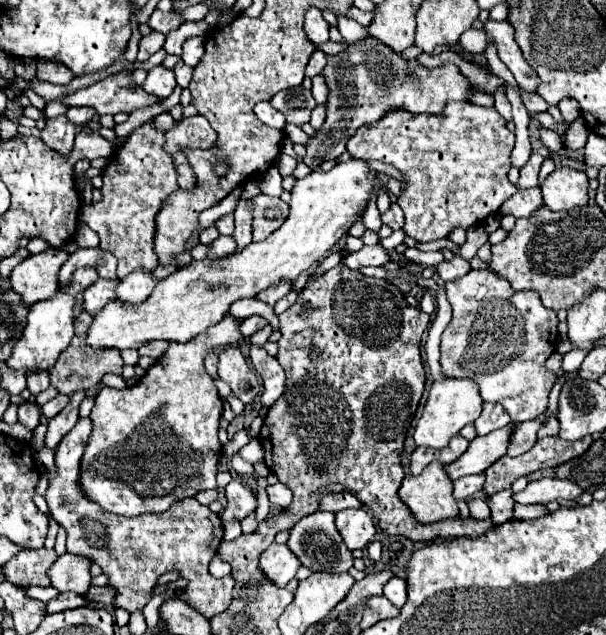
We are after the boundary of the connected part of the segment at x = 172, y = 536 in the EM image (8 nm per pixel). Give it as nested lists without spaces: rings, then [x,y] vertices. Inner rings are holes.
[[[79,418],[75,428],[61,440],[55,452],[57,476],[49,482],[45,494],[51,516],[67,530],[67,552],[89,556],[103,568],[109,576],[109,584],[117,588],[113,606],[121,606],[129,612],[141,610],[149,602],[157,578],[169,570],[179,570],[181,576],[189,580],[185,602],[205,618],[221,614],[231,602],[235,580],[231,576],[217,580],[207,568],[223,540],[223,524],[213,524],[213,514],[197,514],[195,498],[177,500],[161,514],[141,514],[137,518],[121,518],[89,502],[81,486],[77,486],[77,474],[91,430],[89,418]]]

